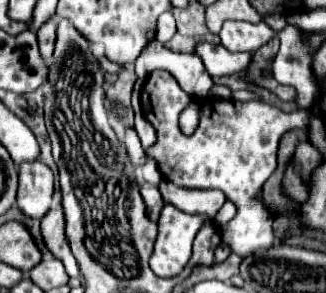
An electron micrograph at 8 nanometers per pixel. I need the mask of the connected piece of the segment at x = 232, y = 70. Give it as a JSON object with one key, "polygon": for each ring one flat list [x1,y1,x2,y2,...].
{"polygon":[[199,43,195,53,201,55,207,71,217,77,243,73,253,57,253,53,231,53,223,45,211,45,211,43]]}

